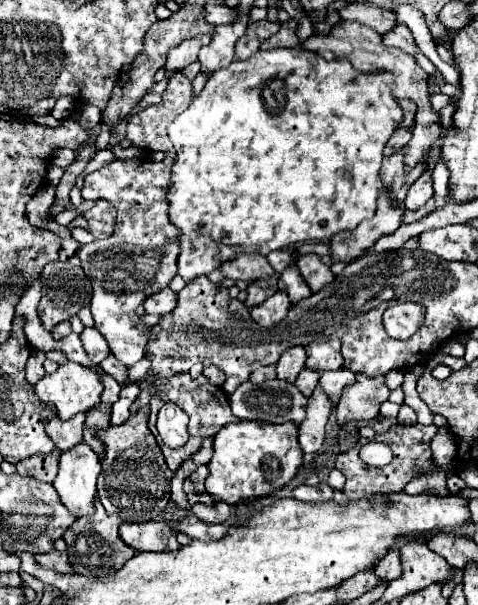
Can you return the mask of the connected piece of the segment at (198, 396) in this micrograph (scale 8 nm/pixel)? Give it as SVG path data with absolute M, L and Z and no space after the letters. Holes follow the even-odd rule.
M182 373L182 375L174 375L174 377L170 377L170 379L152 379L152 375L148 375L144 381L140 381L140 385L144 385L144 387L142 387L142 389L144 389L144 395L142 395L142 397L140 397L140 395L136 397L136 401L132 403L132 409L138 409L138 407L142 407L142 405L150 405L150 431L156 435L156 441L158 441L158 445L162 447L164 459L166 459L166 463L168 463L168 467L170 467L172 471L178 471L180 463L182 463L184 459L188 459L188 457L200 447L202 437L206 437L206 435L216 435L224 425L236 421L234 415L232 415L232 411L230 411L230 403L228 403L226 393L224 393L220 387L210 385L206 377L192 379L188 373ZM152 383L154 383L154 387L156 387L156 393L150 391L150 385L152 385ZM168 401L176 403L178 407L182 407L182 409L190 415L190 423L188 423L190 439L188 439L188 443L182 445L180 449L164 449L162 439L158 437L156 425L154 425L154 421L152 421L152 417L156 417L158 409L160 409L164 403L168 403Z

